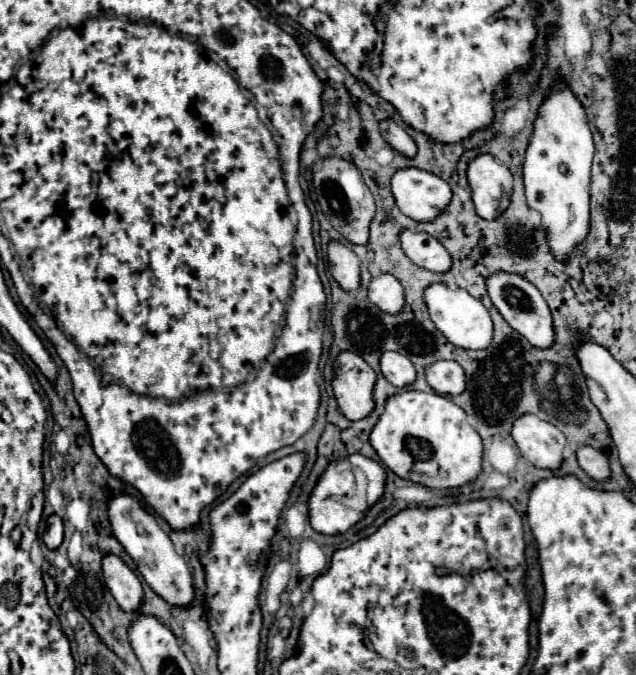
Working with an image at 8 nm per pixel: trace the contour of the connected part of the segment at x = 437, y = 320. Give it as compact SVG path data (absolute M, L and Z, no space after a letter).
M429 284L423 290L423 300L427 304L433 324L451 344L455 344L459 348L467 348L467 350L487 348L487 344L491 342L491 336L493 336L491 316L487 312L487 308L477 298L473 298L467 290L463 290L459 286L449 288L447 284Z

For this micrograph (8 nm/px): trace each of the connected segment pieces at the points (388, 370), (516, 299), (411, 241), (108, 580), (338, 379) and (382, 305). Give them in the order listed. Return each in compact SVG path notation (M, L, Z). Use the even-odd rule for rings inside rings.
M383 352L379 366L383 376L397 388L405 388L415 382L415 368L411 360L399 352Z
M495 272L487 276L485 284L487 284L487 292L493 306L509 322L511 328L523 334L535 348L549 348L553 344L553 322L551 322L549 306L543 300L541 292L529 280L511 272Z
M405 228L399 234L399 242L405 256L413 264L427 268L431 272L445 272L447 268L451 268L451 256L437 238L425 232L415 232Z
M105 554L101 560L103 580L111 594L115 596L117 604L125 612L133 612L139 608L143 600L143 588L137 574L115 554Z
M339 352L333 364L333 392L337 404L341 404L341 412L349 420L361 420L367 412L373 410L373 386L375 372L365 364L361 356L355 352Z
M381 274L371 278L367 286L367 296L369 296L369 302L373 302L379 310L389 314L397 314L405 302L403 288L399 280L391 274Z

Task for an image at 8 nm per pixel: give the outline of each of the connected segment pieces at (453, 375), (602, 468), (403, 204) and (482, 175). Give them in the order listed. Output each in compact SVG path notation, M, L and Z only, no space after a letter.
M437 360L433 362L427 372L427 384L437 390L439 394L459 394L465 390L465 372L459 364L451 360Z
M579 446L577 448L577 460L579 460L579 466L593 480L607 480L607 476L611 474L607 458L603 458L601 450L595 450L593 446Z
M419 168L397 170L391 178L391 192L399 210L417 222L435 220L451 200L449 184Z
M479 154L469 162L467 180L479 216L491 220L507 208L513 190L513 176L509 168L499 164L491 154Z

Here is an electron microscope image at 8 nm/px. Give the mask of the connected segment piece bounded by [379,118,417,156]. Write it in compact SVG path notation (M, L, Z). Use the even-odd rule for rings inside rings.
M391 118L381 120L379 130L381 130L381 136L383 136L397 152L401 152L401 154L405 154L405 156L415 156L417 146L415 146L413 138L411 138L397 122L393 122Z

